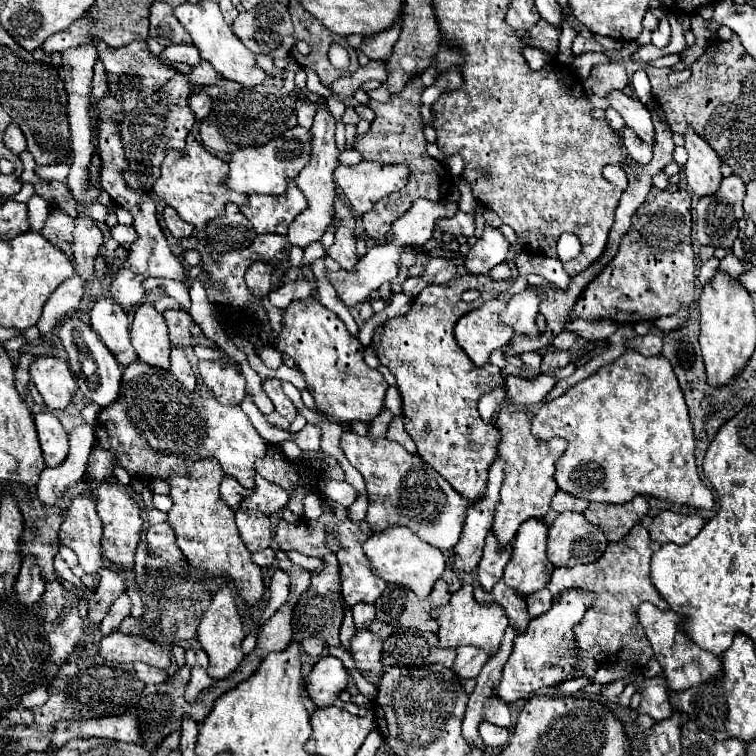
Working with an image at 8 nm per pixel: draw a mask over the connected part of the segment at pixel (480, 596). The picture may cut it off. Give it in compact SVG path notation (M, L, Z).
M473 581L473 589L475 589L475 599L479 603L495 601L495 603L503 605L513 627L517 631L525 631L525 627L529 623L529 613L527 613L527 603L525 603L523 595L519 595L515 589L507 587L503 581L499 581L491 591L483 591L479 581Z

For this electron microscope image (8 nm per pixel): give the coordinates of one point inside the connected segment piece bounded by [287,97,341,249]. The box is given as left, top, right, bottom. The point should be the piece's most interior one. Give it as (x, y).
(316, 180)

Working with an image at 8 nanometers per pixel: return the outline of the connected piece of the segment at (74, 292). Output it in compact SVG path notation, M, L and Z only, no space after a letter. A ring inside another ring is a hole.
M73 273L73 277L69 277L65 283L61 283L55 289L55 293L49 297L49 301L45 303L43 315L37 321L41 337L49 335L51 329L59 323L59 319L63 315L77 309L81 297L83 297L83 279L79 277L79 273Z

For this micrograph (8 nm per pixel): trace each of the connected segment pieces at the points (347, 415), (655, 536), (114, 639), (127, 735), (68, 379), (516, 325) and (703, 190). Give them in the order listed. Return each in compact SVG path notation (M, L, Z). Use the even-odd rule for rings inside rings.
M317 299L291 301L291 305L283 311L283 319L283 329L273 347L287 353L303 371L317 409L339 423L375 419L383 409L383 397L389 385L377 369L365 365L365 347L349 335L343 321Z
M661 511L649 525L651 539L657 543L677 543L685 545L689 543L691 537L699 535L703 529L705 519L699 515L685 515L685 513L675 513L675 511Z
M117 633L103 637L103 641L99 643L99 655L111 663L143 661L159 669L167 669L171 663L167 651L157 641Z
M133 713L103 719L83 719L75 723L57 723L51 739L51 749L59 749L75 737L109 737L115 741L139 741L141 729L139 719Z
M39 355L31 363L31 379L49 409L65 409L75 397L75 377L67 361L51 355Z
M529 287L517 295L513 295L505 307L505 311L499 315L499 319L505 325L511 325L515 333L521 335L537 335L537 315L539 315L539 303L545 299L545 289Z
M687 127L685 131L685 149L689 153L689 159L685 163L685 177L689 189L699 197L713 195L723 179L719 171L721 165L719 155L711 145L707 145L703 137L695 133L693 127Z

